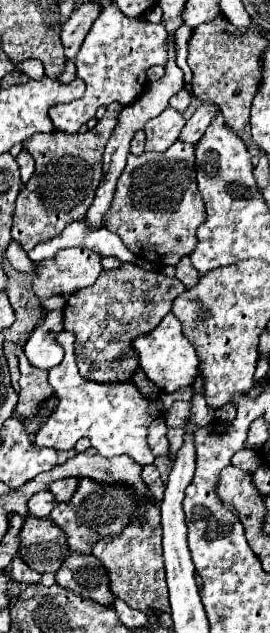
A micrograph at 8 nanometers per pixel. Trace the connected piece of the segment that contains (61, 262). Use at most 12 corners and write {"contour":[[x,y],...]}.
{"contour":[[65,248],[37,264],[39,300],[95,284],[101,254]]}

